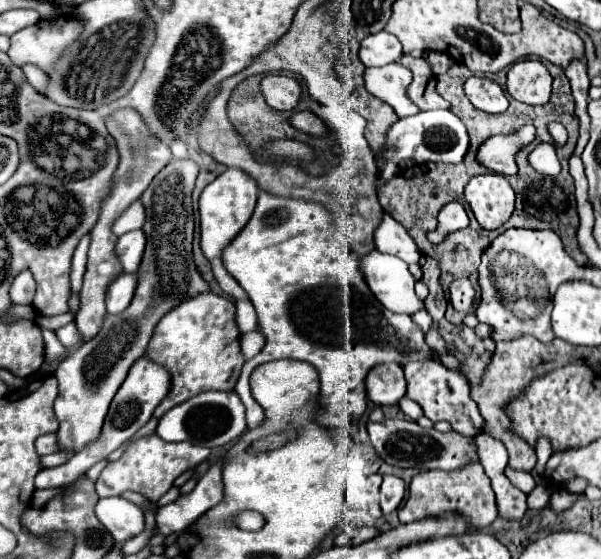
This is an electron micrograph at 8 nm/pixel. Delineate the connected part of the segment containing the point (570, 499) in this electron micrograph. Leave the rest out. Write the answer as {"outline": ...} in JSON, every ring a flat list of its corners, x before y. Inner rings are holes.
{"outline":[[565,489,553,491,553,493,551,493,551,499,549,499,549,509,551,509,553,513,559,513,559,511,563,511,565,507,571,507,575,502,583,498,583,493,581,496,578,496]]}

